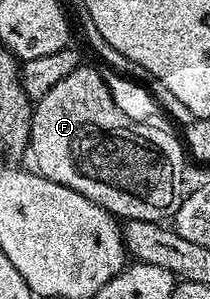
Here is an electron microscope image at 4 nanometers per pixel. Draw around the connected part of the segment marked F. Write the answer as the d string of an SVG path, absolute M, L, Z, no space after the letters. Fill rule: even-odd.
M82 66L77 68L71 74L67 74L61 82L55 85L52 90L47 90L47 94L43 94L43 98L36 101L32 105L31 115L29 118L29 143L27 145L28 155L33 155L32 167L35 169L37 175L45 176L51 182L59 182L59 186L67 186L71 190L75 190L79 194L83 194L87 198L91 198L91 202L95 202L99 206L103 206L109 211L112 216L120 218L122 221L126 220L156 220L158 222L165 222L170 219L170 209L174 207L175 199L173 195L177 192L177 183L180 182L181 176L177 171L184 166L187 161L187 152L183 147L182 141L177 136L171 138L166 136L165 132L158 132L156 128L141 127L138 122L132 118L127 118L122 110L116 106L111 91L104 84L100 71L95 67L88 68Z

